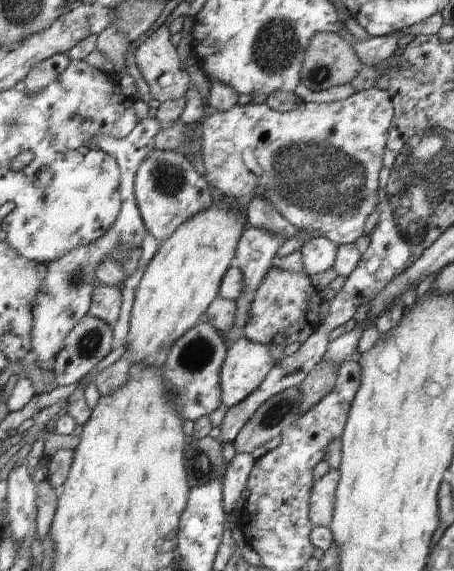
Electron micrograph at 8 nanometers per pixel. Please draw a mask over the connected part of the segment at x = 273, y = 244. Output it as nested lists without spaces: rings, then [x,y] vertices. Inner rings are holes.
[[[257,227],[243,229],[243,237],[241,237],[241,243],[237,249],[237,257],[239,257],[237,269],[241,269],[241,275],[243,275],[243,291],[241,291],[241,297],[235,301],[237,319],[235,319],[233,331],[229,335],[225,335],[227,345],[235,343],[241,337],[241,329],[247,319],[249,303],[251,303],[263,275],[271,269],[271,259],[277,255],[277,251],[283,243],[285,241],[271,231],[263,231]]]

